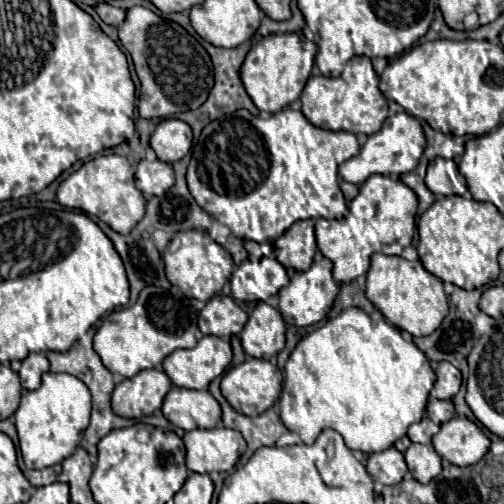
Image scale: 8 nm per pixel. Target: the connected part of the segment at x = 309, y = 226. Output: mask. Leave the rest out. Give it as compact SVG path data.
M312 219L296 221L284 235L274 241L276 259L294 271L304 271L312 265L316 253L315 223Z

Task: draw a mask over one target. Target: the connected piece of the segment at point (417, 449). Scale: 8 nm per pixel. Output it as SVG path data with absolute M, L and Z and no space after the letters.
M412 443L406 449L404 457L406 457L406 465L408 465L408 469L416 481L428 483L436 475L440 475L440 469L442 469L440 467L440 455L432 449L432 445Z

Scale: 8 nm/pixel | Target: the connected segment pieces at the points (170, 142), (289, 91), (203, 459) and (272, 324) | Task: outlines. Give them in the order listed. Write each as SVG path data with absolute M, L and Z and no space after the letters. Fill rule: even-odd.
M164 119L150 137L150 147L164 163L182 159L192 149L192 129L180 119Z
M272 33L252 47L240 67L240 79L254 105L264 113L278 113L296 101L310 77L317 45L300 33Z
M194 429L184 433L186 467L194 473L230 471L246 451L244 439L234 429Z
M258 301L242 329L242 347L252 357L272 359L284 349L284 333L286 327L280 311L264 301Z

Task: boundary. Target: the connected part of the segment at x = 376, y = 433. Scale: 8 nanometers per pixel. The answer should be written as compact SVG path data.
M346 309L300 339L290 353L286 363L286 381L278 401L280 421L306 445L312 445L322 429L334 429L344 437L350 449L360 449L364 453L386 451L396 439L406 435L406 429L412 423L422 419L434 379L436 373L432 371L426 355L414 345L410 334L388 323L384 316L372 321L362 309Z

